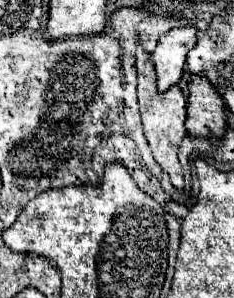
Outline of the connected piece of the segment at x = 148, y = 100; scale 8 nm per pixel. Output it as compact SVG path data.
M139 45L137 49L137 77L139 77L139 107L141 107L141 121L143 121L143 131L147 137L147 143L151 147L151 153L155 157L155 161L161 165L163 171L167 171L173 187L177 191L183 189L183 175L181 175L181 165L177 159L177 149L183 141L183 137L187 135L185 131L185 119L187 119L187 99L181 91L179 85L173 85L169 91L165 91L163 95L157 93L157 85L155 85L155 65L151 63L149 53L145 53L145 49Z

